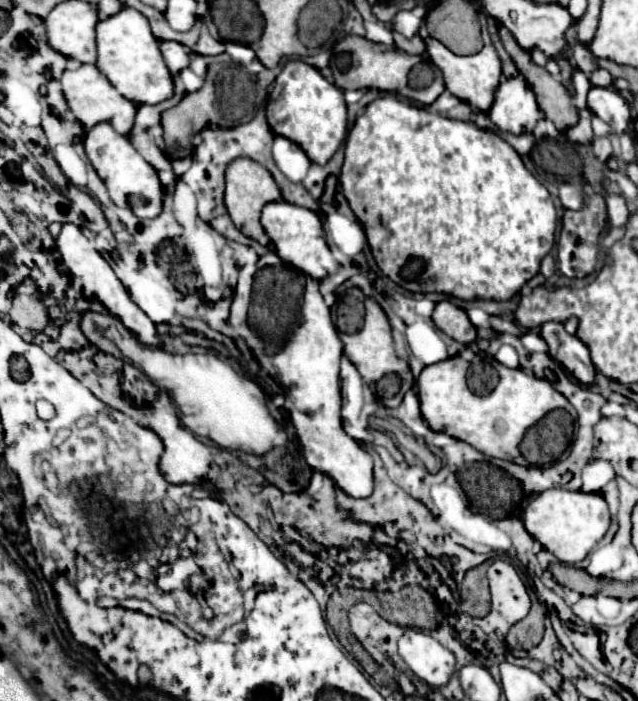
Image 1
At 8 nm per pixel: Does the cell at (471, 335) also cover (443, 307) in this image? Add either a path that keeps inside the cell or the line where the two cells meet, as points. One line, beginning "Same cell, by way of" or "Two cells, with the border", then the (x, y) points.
Same cell, by way of (466, 338)

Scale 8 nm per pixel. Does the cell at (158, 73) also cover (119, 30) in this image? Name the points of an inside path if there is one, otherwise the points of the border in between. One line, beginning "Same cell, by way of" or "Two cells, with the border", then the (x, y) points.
Same cell, by way of (139, 53)

